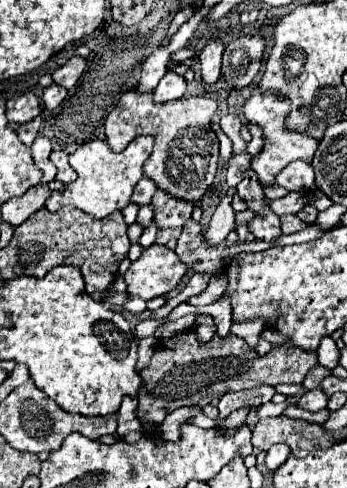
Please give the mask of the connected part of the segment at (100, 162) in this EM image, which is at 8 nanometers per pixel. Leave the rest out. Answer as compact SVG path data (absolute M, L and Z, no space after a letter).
M140 135L134 141L130 141L122 153L114 153L104 141L88 141L80 145L70 155L70 165L76 169L78 179L66 185L62 193L52 193L50 199L46 201L46 207L50 211L58 211L64 205L74 205L96 219L102 219L116 209L124 209L130 203L134 185L144 177L142 165L152 153L152 143L154 143L152 137Z

